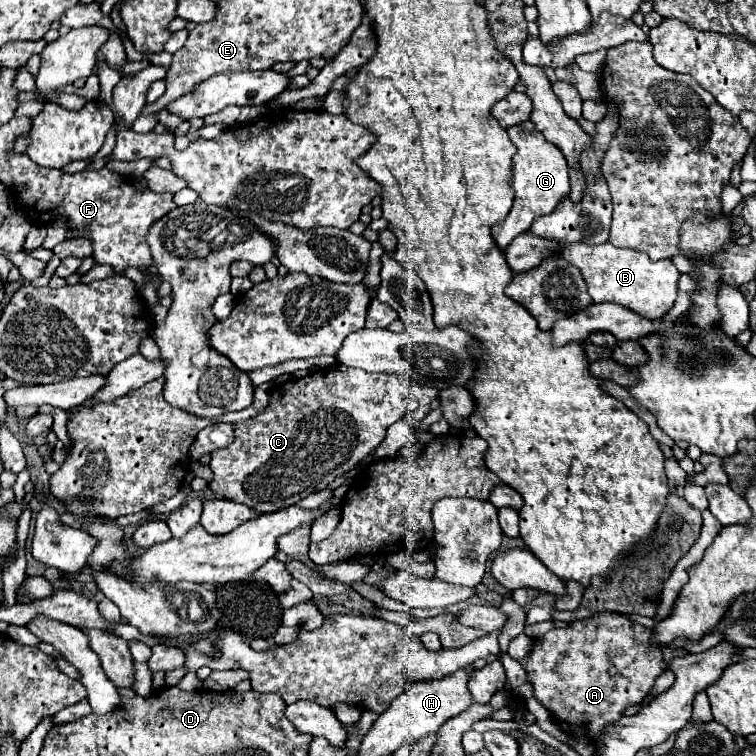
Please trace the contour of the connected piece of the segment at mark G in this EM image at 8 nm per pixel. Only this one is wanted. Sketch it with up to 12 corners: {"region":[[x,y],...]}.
{"region":[[514,125],[518,149],[508,217],[492,227],[506,249],[570,195],[566,159],[534,129]]}

